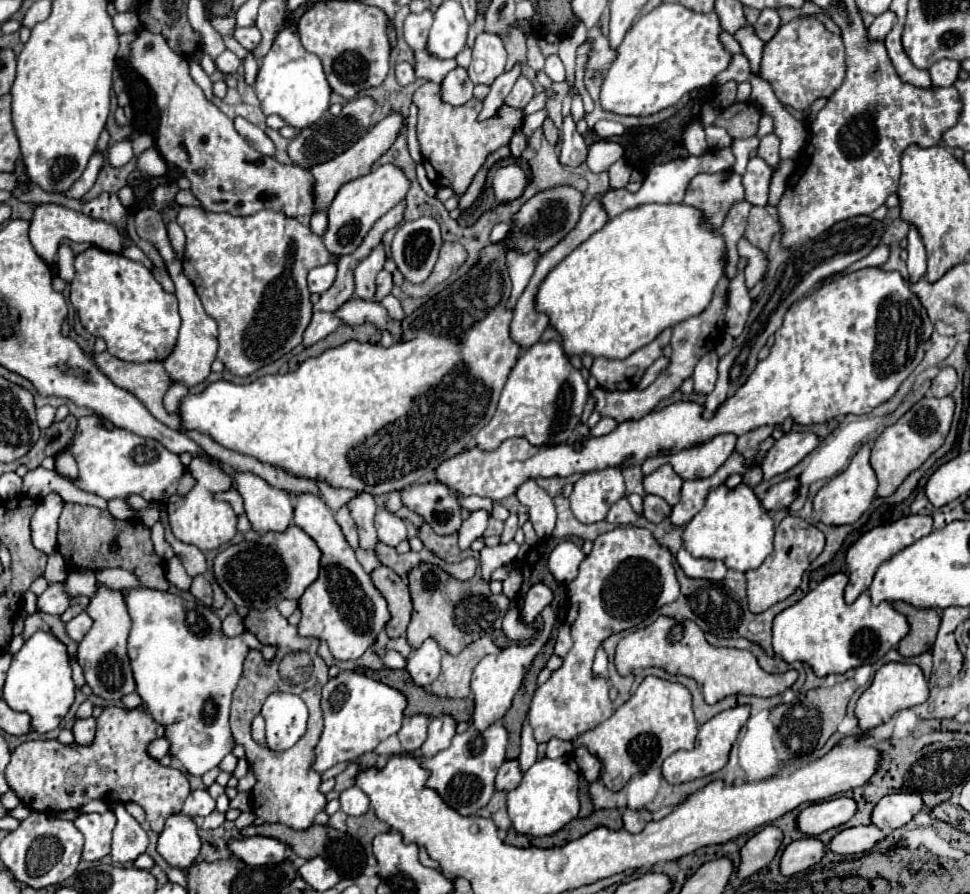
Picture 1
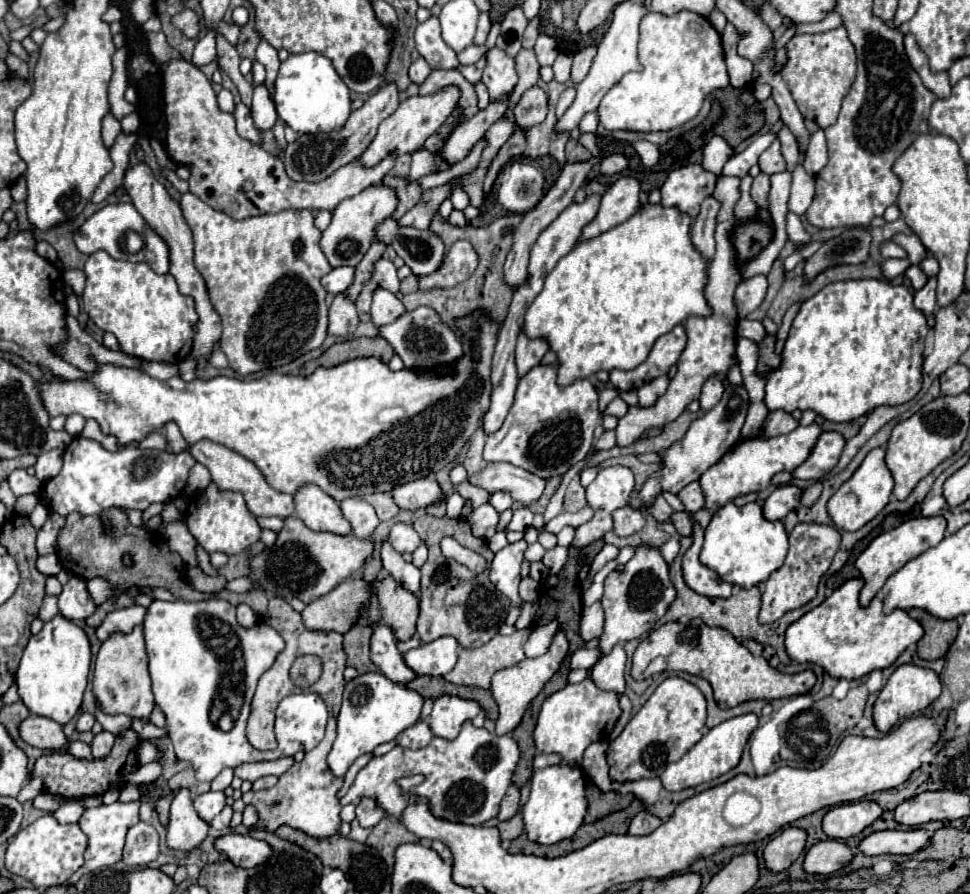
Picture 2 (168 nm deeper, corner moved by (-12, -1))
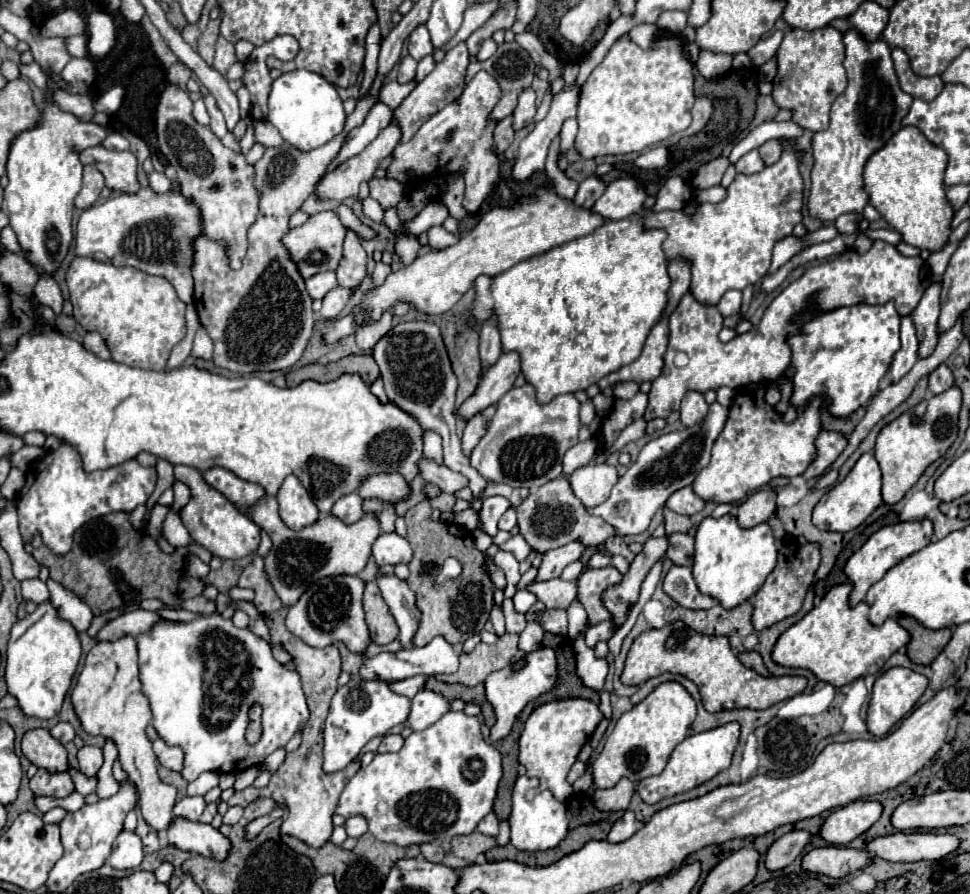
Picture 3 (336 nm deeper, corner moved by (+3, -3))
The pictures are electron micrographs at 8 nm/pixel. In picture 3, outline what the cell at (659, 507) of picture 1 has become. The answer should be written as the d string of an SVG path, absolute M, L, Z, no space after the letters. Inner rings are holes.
M674 532L668 536L668 550L666 556L680 566L692 566L694 556L694 538L684 532Z

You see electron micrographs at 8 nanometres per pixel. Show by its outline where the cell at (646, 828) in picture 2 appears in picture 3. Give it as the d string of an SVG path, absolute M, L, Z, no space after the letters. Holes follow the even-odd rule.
M626 810L624 816L614 822L614 826L612 826L610 834L608 834L608 842L624 842L630 836L634 836L638 828L640 828L640 822L634 818L632 810Z

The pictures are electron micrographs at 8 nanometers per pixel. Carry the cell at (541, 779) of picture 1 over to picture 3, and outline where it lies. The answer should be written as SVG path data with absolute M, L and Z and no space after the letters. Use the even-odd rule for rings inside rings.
M520 776L514 784L512 792L512 812L510 812L510 828L512 828L512 838L510 842L518 850L550 850L558 846L568 832L568 816L566 816L566 804L556 800L550 790L542 790L540 782L536 778Z

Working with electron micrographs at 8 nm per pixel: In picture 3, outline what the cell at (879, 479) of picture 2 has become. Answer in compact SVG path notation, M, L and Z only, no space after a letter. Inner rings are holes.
M862 454L860 460L850 470L850 474L820 498L820 502L816 504L812 522L820 530L848 532L848 530L854 530L856 526L860 526L880 506L880 502L882 502L882 496L880 496L880 468L878 468L878 462L872 454Z

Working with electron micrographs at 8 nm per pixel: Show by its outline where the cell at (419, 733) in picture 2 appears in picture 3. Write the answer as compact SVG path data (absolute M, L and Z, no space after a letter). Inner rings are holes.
M388 734L388 736L384 736L378 752L398 752L402 748L402 744L404 744L404 738L400 734Z

